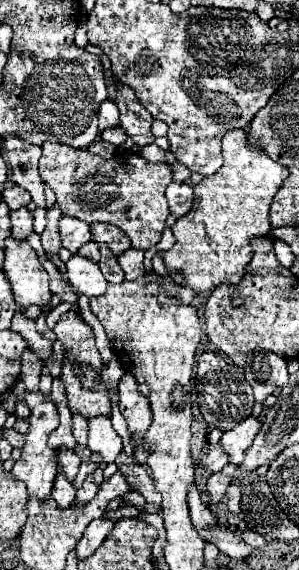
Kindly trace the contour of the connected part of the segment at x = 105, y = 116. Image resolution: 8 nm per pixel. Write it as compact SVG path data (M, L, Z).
M106 99L102 105L100 105L100 111L98 111L98 121L100 121L100 131L108 129L108 127L116 127L118 125L118 107L114 101Z

